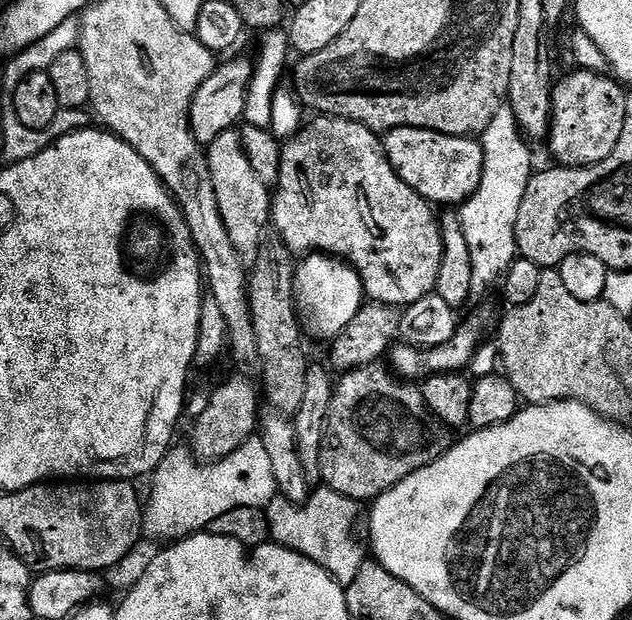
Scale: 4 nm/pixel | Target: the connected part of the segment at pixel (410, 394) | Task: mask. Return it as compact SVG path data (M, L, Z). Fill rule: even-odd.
M382 362L358 367L340 379L335 383L321 445L326 486L351 499L374 501L447 451L449 429L425 405L422 390L414 382L401 381Z

